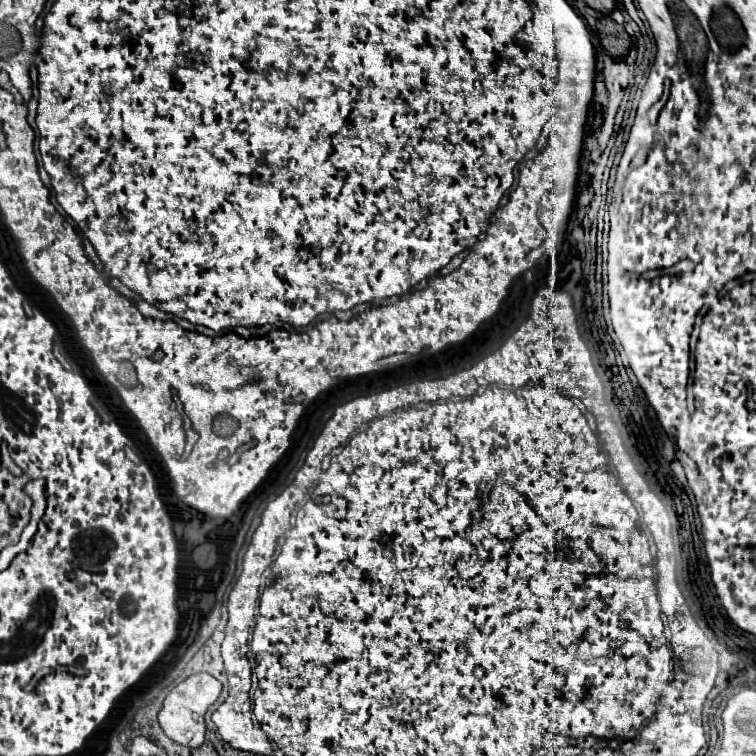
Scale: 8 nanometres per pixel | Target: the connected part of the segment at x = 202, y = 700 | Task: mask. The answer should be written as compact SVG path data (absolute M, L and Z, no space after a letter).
M206 672L200 674L192 674L186 680L182 680L180 684L176 684L170 694L164 700L164 706L158 714L158 722L164 730L164 734L168 738L172 738L174 742L182 744L182 746L190 746L190 748L198 748L204 742L204 734L206 734L206 724L204 724L204 714L206 710L218 700L222 690L222 684L212 678Z

